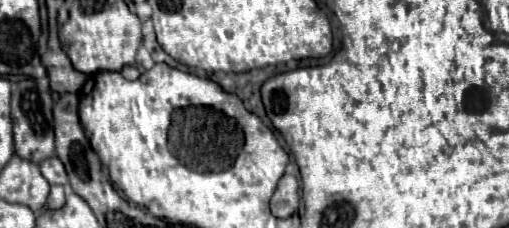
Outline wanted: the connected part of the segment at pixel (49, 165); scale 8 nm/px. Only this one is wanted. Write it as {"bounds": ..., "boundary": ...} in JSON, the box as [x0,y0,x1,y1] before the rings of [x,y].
{"bounds":[39,156,67,184],"boundary":[[[57,156],[45,160],[39,164],[41,168],[41,174],[45,176],[45,180],[49,184],[67,184],[67,174],[65,174],[65,168],[61,164],[61,160]]]}

